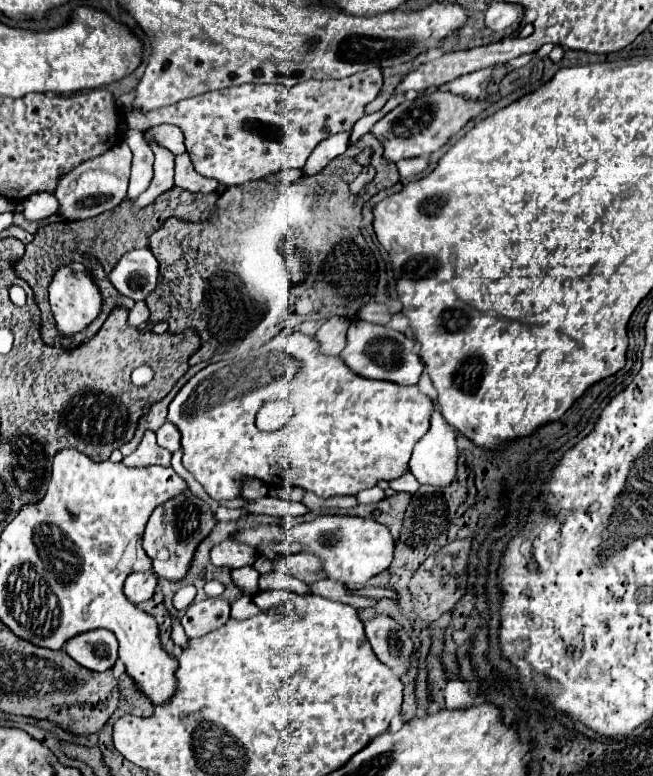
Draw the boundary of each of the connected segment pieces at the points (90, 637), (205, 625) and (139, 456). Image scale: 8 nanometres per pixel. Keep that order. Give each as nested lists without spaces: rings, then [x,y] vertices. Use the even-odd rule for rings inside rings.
[[[91,630],[69,640],[65,652],[87,670],[105,672],[117,660],[117,640],[109,630]]]
[[[207,598],[203,602],[193,602],[181,618],[181,626],[189,638],[205,636],[215,626],[223,626],[229,620],[229,602],[223,598]]]
[[[143,436],[143,442],[139,444],[137,452],[123,457],[121,462],[126,466],[161,465],[169,467],[171,466],[171,454],[155,442],[155,436],[151,436],[151,438]]]

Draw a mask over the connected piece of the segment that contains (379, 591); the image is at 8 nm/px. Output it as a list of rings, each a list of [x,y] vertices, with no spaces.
[[[365,587],[359,590],[354,590],[355,594],[359,594],[360,596],[367,596],[369,598],[388,598],[394,602],[397,602],[397,595],[394,591],[388,588],[383,587]]]

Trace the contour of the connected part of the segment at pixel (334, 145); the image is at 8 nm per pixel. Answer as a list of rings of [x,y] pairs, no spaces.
[[[341,132],[335,136],[329,136],[327,140],[323,140],[315,152],[309,156],[303,174],[305,176],[313,176],[319,174],[321,168],[325,168],[333,158],[337,158],[339,154],[343,154],[347,150],[347,140],[349,140],[349,132]]]

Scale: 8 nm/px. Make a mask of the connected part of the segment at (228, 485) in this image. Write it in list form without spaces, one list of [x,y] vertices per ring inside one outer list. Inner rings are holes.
[[[291,328],[281,330],[273,340],[269,340],[265,346],[261,346],[259,350],[251,352],[245,358],[235,358],[235,360],[221,360],[215,364],[209,364],[207,368],[203,368],[199,374],[195,374],[181,390],[179,394],[173,398],[173,402],[169,404],[169,416],[167,420],[171,424],[177,426],[179,434],[181,434],[181,448],[183,448],[183,466],[193,474],[193,478],[203,486],[203,490],[207,492],[209,498],[213,498],[215,502],[223,502],[223,500],[233,500],[241,494],[243,482],[245,478],[257,478],[267,486],[273,486],[273,480],[277,478],[275,487],[299,486],[307,492],[313,492],[319,498],[331,498],[331,496],[357,496],[361,490],[365,488],[373,488],[377,486],[377,482],[381,480],[395,480],[399,476],[403,476],[409,470],[409,458],[411,458],[411,450],[413,446],[423,438],[423,434],[429,430],[429,420],[433,414],[433,402],[429,396],[425,396],[417,386],[397,386],[393,382],[377,382],[377,380],[367,380],[359,374],[355,374],[353,370],[349,370],[349,366],[345,366],[345,362],[339,356],[325,356],[319,352],[319,344],[315,342],[313,336],[305,336],[301,332],[293,332]],[[273,400],[285,400],[291,404],[293,414],[287,420],[287,424],[275,432],[261,432],[255,426],[255,416],[259,412],[259,408],[265,402],[273,402]]]

